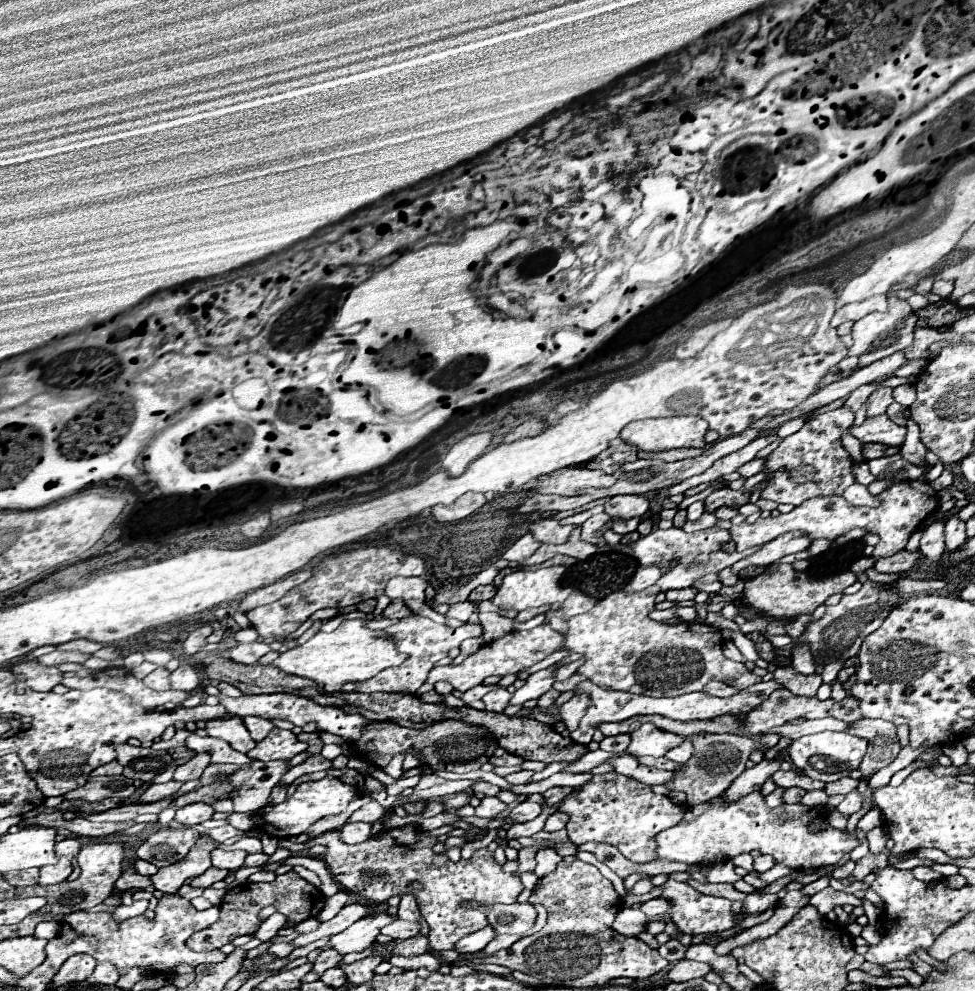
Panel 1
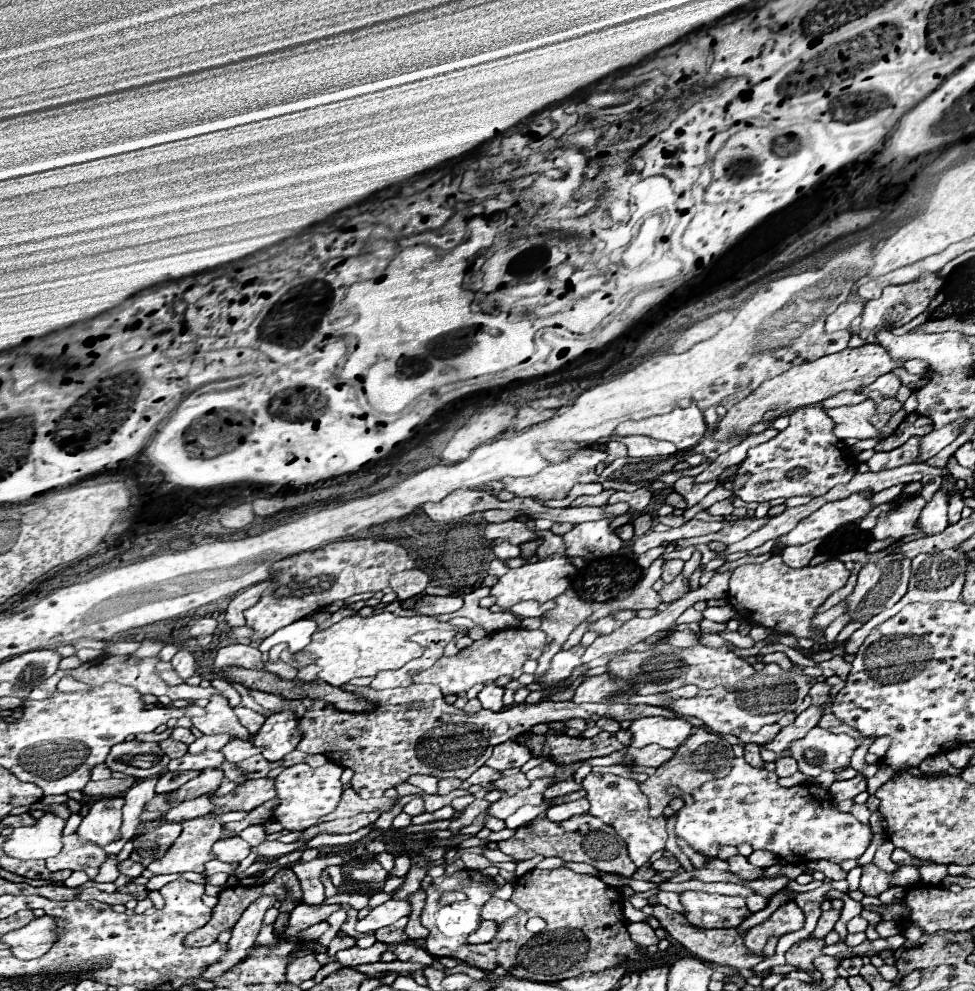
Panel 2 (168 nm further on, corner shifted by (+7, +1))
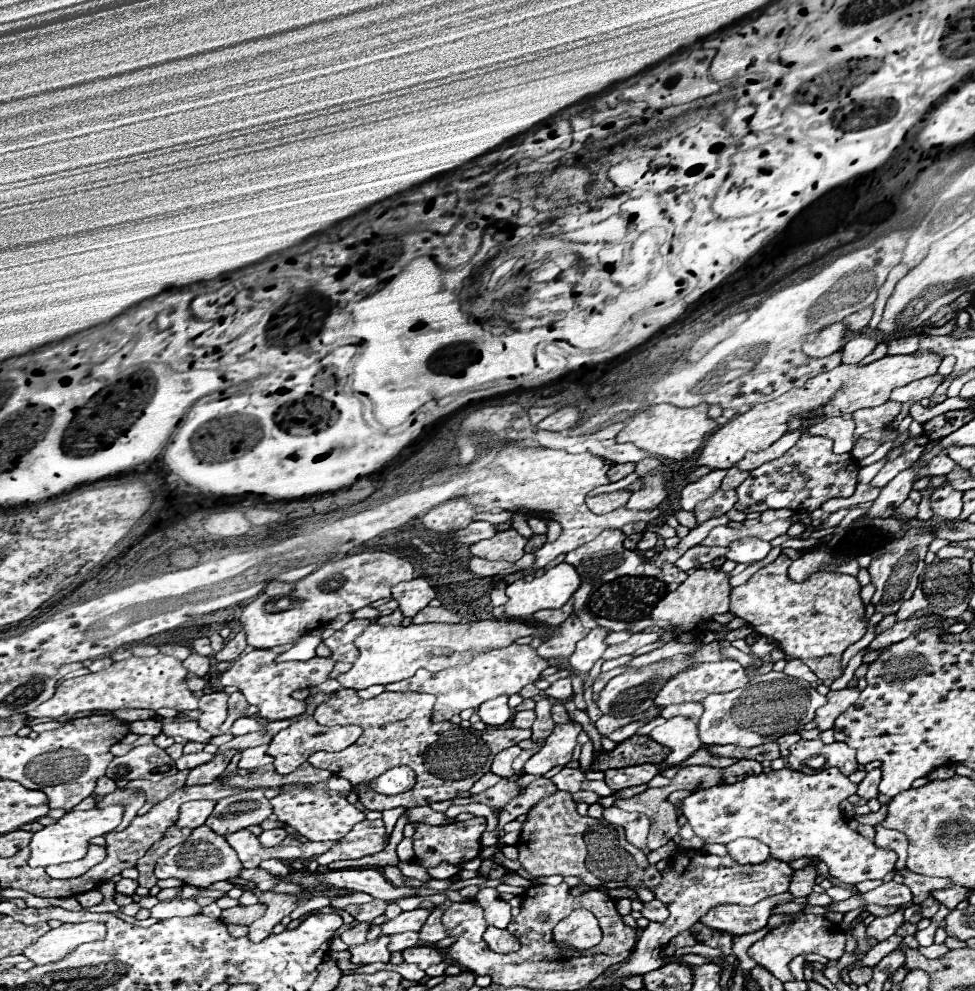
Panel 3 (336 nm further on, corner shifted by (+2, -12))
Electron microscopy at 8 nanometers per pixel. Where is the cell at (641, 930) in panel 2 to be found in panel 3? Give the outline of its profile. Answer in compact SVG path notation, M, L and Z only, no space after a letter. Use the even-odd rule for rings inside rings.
M683 930L683 932L677 934L675 938L671 938L671 942L664 947L663 956L670 958L681 946L693 946L693 944L697 944L697 942L699 942L699 940L697 940L697 936L695 936L693 930Z

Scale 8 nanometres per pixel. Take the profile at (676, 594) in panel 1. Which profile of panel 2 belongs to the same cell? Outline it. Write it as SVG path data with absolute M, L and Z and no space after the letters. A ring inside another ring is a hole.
M670 559L670 561L666 561L664 573L662 573L662 581L664 583L672 583L682 573L682 567L684 567L682 559Z

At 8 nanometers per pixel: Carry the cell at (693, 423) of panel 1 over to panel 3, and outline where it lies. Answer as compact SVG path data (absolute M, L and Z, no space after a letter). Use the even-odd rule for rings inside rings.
M655 404L643 412L639 412L635 418L631 418L623 432L619 432L617 442L633 442L637 448L647 450L659 458L669 460L685 460L693 456L707 440L707 436L717 430L717 422L707 416L709 404L699 404L693 408L677 408L673 404Z

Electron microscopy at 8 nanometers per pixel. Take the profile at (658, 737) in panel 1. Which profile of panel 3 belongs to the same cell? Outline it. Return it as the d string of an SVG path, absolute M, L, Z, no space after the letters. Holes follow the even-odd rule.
M685 716L669 718L665 724L657 726L649 734L655 742L671 748L671 754L665 758L665 764L675 766L687 760L695 750L701 748L701 740L697 734L697 722Z

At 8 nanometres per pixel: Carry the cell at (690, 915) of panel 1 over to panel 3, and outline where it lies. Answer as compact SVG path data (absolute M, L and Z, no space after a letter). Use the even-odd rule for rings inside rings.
M789 892L777 894L773 898L767 898L763 902L757 902L755 906L741 906L741 904L719 904L711 908L705 916L701 916L701 922L713 930L729 932L733 936L749 934L767 924L767 920L773 916L773 908L783 902L791 902L793 896Z

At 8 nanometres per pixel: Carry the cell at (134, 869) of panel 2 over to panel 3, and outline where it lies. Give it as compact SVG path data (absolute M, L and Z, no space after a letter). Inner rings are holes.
M121 878L117 884L115 884L115 890L119 894L127 894L127 896L133 896L135 894L135 888L137 888L137 880L127 880L127 878Z

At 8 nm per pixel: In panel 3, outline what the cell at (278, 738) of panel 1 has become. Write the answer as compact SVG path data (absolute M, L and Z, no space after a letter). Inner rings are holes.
M307 718L307 720L299 720L295 724L291 724L287 730L281 730L279 734L275 734L273 742L269 744L269 754L275 758L275 770L279 774L291 774L295 768L299 768L303 762L307 762L307 758L313 752L319 752L319 750L339 752L339 750L345 750L347 746L357 742L361 732L363 732L361 726L355 726L355 724L329 728L329 726L317 724L313 718Z

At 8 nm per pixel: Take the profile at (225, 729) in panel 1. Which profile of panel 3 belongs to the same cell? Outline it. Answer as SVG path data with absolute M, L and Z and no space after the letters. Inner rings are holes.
M211 692L211 694L203 694L199 700L199 710L201 716L197 718L199 726L211 734L219 734L219 726L225 722L227 718L227 698L229 694L225 692Z

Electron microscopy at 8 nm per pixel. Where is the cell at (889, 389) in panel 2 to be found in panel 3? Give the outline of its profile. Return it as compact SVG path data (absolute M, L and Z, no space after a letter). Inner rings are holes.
M941 374L935 376L927 376L923 380L915 380L903 388L895 388L891 392L891 400L895 402L919 402L923 398L931 398L933 392L937 390L937 386L943 382L945 378Z

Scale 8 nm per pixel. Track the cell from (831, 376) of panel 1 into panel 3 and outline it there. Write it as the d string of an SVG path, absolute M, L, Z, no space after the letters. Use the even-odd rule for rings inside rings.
M927 350L927 352L919 352L911 356L885 356L867 366L841 364L825 374L819 374L807 380L803 388L789 390L787 394L771 402L753 406L749 412L729 420L725 426L709 434L701 454L697 456L697 466L707 466L711 470L733 468L739 460L745 458L747 452L759 452L769 448L773 442L777 442L787 432L787 416L791 414L799 414L805 418L817 418L823 414L823 418L827 418L827 416L853 414L855 410L861 410L861 408L881 406L889 400L889 394L895 386L907 386L915 380L935 374L941 360L943 360L941 356Z

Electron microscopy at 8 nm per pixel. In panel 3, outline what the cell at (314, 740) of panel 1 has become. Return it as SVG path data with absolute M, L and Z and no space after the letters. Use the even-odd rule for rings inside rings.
M339 688L315 708L313 718L325 726L359 724L363 734L353 746L341 752L315 752L309 762L317 768L325 768L341 778L347 778L353 786L375 780L379 774L397 764L405 764L417 774L417 784L413 790L391 798L375 792L361 792L359 800L369 810L387 810L397 806L413 808L451 800L459 790L469 790L473 782L489 772L493 758L501 750L531 738L531 730L519 730L513 726L485 728L483 732L477 732L473 728L463 730L451 722L433 722L433 702L435 696L423 692L383 692L371 700L361 700L355 690Z

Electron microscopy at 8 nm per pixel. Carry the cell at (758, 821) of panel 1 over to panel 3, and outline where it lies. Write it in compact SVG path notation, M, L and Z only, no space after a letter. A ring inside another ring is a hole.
M783 768L783 770L771 770L767 774L763 772L759 776L747 776L737 784L719 784L719 786L695 790L683 800L683 814L691 824L693 832L705 838L709 844L711 842L727 844L741 836L757 838L771 848L771 854L775 858L783 858L785 862L791 862L803 856L813 856L825 862L829 866L831 876L835 876L837 880L845 884L859 884L863 880L875 880L875 878L881 880L887 872L895 868L897 854L885 848L877 848L873 842L869 842L859 832L847 826L847 820L843 820L843 812L839 804L845 798L853 796L855 792L857 792L857 784L853 784L847 776L839 774L839 770L835 768L823 768L815 774Z

